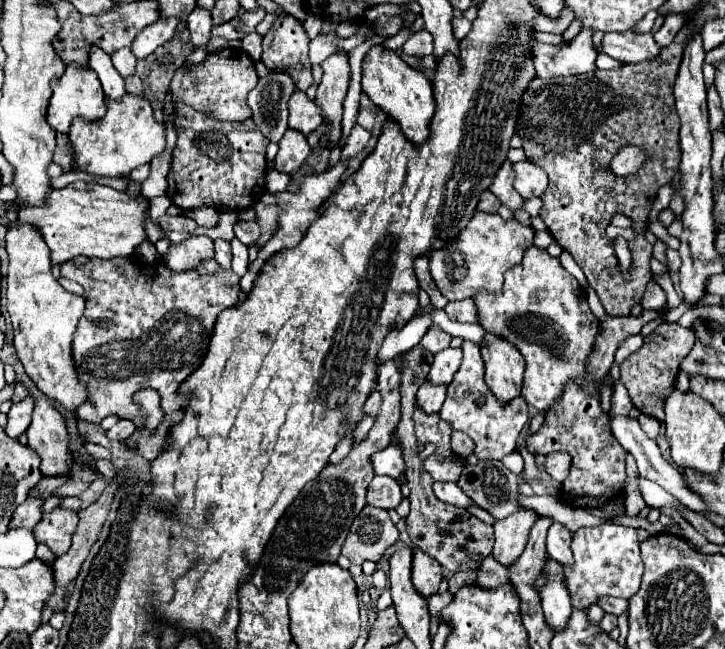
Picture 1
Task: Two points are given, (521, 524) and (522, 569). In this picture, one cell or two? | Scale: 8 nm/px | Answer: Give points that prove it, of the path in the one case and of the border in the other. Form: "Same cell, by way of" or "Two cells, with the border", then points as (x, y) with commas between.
Two cells, with the border (507, 567), (508, 565), (513, 565), (515, 560), (525, 551), (531, 528), (533, 528), (540, 516)

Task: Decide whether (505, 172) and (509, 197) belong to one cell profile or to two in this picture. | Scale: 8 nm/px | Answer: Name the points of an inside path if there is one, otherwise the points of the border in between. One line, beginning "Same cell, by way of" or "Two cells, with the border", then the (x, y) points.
Same cell, by way of (503, 185)

